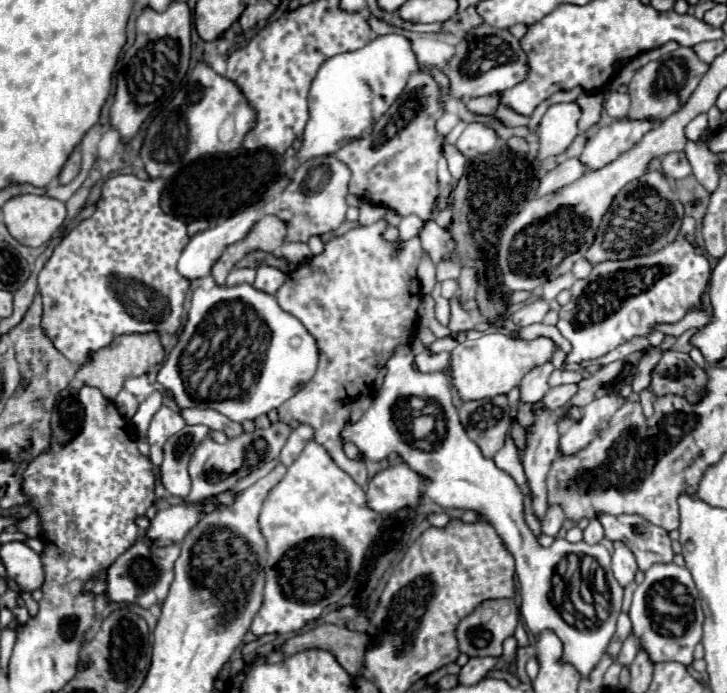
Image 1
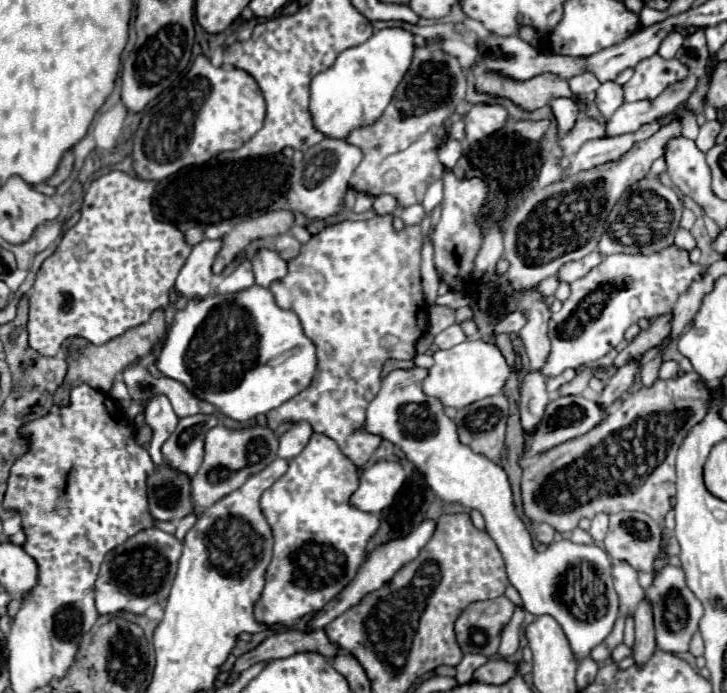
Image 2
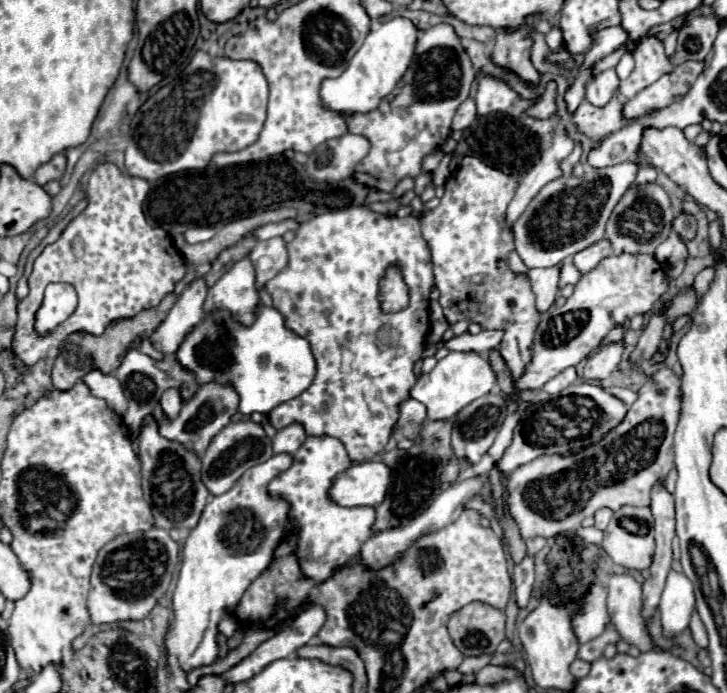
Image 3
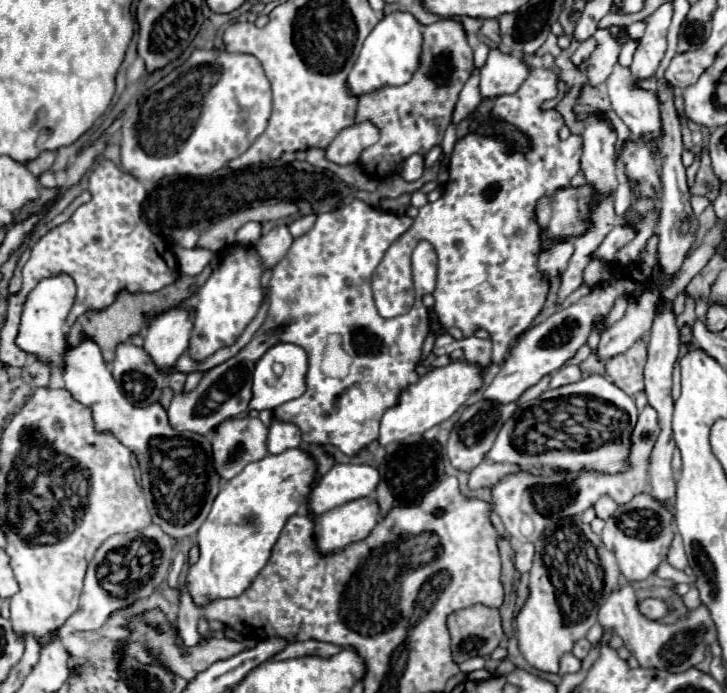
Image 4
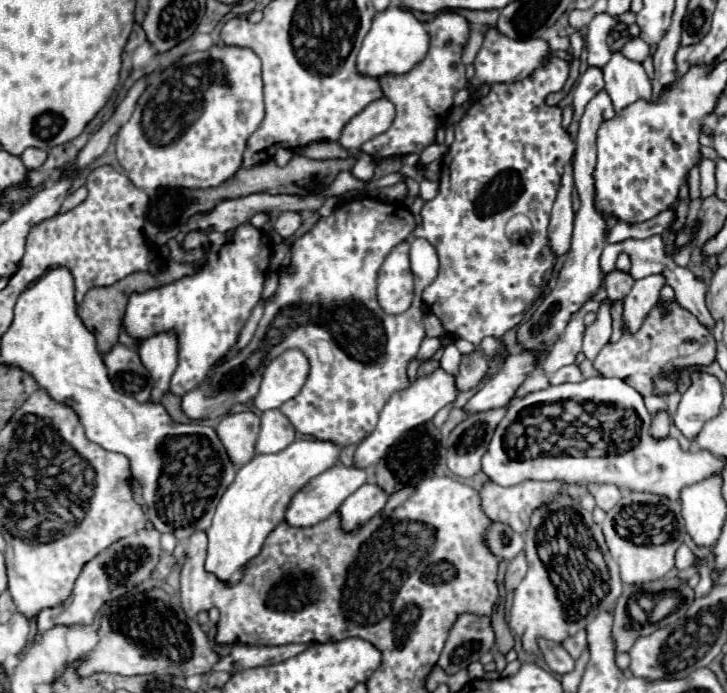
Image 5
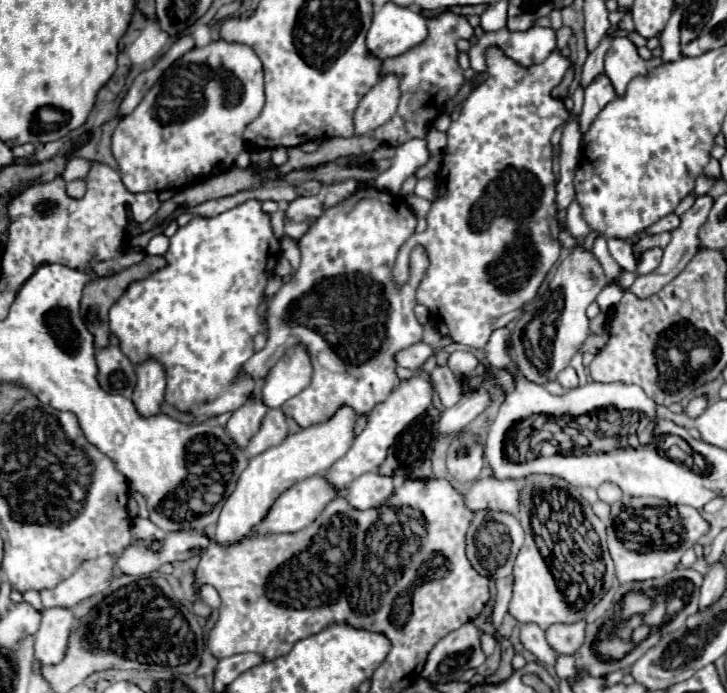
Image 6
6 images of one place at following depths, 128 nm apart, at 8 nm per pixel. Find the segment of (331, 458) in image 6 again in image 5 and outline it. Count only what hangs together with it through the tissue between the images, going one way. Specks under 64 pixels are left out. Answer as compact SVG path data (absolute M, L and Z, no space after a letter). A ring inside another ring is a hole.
M300 438L276 454L258 454L244 464L234 482L224 492L208 534L206 570L214 572L220 580L236 584L242 578L242 566L254 558L266 536L284 520L290 498L314 476L334 466L340 458L340 444L330 440Z

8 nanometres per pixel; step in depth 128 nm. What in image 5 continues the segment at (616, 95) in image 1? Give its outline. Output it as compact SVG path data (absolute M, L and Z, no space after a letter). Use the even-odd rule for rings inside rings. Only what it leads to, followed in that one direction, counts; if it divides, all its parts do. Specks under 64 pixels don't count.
M602 12L602 14L596 14L592 18L592 22L588 24L586 46L588 46L588 64L590 66L602 68L610 60L612 50L608 48L608 34L613 31L618 22L614 17Z

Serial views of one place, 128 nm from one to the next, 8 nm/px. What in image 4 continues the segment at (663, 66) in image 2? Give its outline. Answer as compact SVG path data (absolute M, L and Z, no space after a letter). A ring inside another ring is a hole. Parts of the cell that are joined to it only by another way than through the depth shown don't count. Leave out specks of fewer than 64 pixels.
M672 2L662 4L654 14L646 16L646 32L640 38L640 46L634 54L634 62L630 66L632 74L640 80L646 80L654 76L656 68L660 66L660 60L666 52L666 30L672 20Z

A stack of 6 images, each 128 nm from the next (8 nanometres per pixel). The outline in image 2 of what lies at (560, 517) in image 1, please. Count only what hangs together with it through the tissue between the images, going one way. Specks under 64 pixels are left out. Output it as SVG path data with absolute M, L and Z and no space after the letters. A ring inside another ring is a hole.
M540 524L540 526L536 526L534 528L534 536L536 536L536 540L538 542L542 542L542 544L552 544L552 540L554 540L554 528L552 526L548 526L548 524Z

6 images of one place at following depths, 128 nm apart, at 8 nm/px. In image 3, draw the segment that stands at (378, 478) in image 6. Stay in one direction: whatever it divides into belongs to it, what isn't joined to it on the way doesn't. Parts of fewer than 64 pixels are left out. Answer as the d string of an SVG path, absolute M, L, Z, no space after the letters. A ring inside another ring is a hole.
M310 436L294 452L292 466L280 476L276 476L268 486L272 496L282 496L290 504L288 520L296 522L300 530L296 556L300 558L300 568L304 576L314 578L316 582L328 580L332 572L344 562L352 560L352 556L356 556L362 544L372 536L372 524L376 518L374 508L368 506L344 508L328 498L328 488L332 484L332 478L336 478L348 466L350 458L340 440L330 436L320 436L320 438Z

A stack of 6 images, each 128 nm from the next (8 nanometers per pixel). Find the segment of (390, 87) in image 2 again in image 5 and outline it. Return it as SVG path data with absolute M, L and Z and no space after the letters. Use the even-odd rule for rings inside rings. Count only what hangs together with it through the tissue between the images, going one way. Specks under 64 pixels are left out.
M390 6L376 14L370 32L364 38L364 44L358 54L358 70L362 74L380 78L384 74L406 74L418 64L426 52L428 52L430 36L424 28L424 24L410 12L396 6Z

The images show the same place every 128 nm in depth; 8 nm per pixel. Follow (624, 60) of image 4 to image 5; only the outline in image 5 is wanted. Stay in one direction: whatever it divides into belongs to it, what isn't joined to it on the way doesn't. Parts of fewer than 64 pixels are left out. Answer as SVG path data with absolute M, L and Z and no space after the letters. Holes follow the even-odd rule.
M630 38L630 40L622 46L622 54L624 54L626 58L634 60L634 62L642 62L642 60L650 54L650 50L648 50L648 44L646 44L644 40L640 40L640 38Z

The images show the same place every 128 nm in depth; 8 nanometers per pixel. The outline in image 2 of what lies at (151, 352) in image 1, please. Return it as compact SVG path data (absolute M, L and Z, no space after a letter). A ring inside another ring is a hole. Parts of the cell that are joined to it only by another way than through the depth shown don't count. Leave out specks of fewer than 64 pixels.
M156 310L152 312L150 320L130 328L128 332L124 332L122 336L116 336L116 340L108 340L108 344L96 346L96 344L88 344L88 340L80 340L80 338L68 338L62 348L66 352L66 362L68 362L68 372L64 376L64 386L74 386L74 384L90 384L92 388L98 388L100 392L108 392L116 374L122 372L124 368L128 368L130 364L134 364L138 358L146 356L162 338L166 336L166 322L164 322L164 310Z

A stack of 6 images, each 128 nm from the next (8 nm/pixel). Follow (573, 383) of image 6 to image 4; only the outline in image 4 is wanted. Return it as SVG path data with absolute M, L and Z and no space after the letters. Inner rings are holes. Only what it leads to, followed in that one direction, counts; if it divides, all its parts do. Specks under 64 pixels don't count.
M566 366L566 368L560 368L552 374L552 380L550 380L550 388L558 388L558 386L566 386L566 384L572 384L572 382L578 382L582 376L580 376L580 368L578 366Z

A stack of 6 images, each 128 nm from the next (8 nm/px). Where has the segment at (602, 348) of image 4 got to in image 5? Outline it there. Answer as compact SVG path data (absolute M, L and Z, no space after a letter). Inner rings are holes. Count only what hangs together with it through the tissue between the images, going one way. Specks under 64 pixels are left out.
M652 274L642 280L636 280L632 290L624 300L624 330L636 332L648 312L660 300L660 288L664 288L666 278L662 274Z

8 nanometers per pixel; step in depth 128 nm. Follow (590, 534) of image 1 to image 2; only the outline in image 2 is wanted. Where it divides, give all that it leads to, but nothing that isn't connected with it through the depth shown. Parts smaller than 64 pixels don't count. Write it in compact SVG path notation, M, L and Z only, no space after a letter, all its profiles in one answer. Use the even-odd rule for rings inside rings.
M596 514L592 518L592 526L590 526L590 534L592 538L600 544L606 536L606 530L608 530L608 514Z

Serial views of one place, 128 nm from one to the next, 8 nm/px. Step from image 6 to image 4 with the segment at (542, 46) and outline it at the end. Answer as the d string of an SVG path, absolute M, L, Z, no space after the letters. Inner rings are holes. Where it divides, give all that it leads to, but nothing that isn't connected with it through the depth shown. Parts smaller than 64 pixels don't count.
M490 48L486 64L480 68L480 92L484 98L494 98L498 94L514 94L520 84L528 78L528 56L502 52L500 48Z

